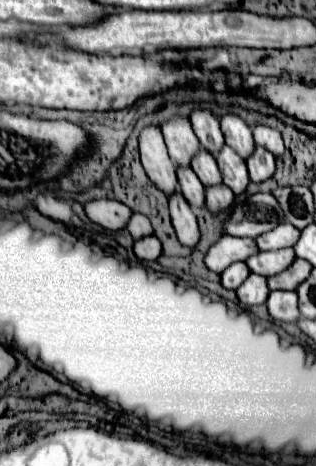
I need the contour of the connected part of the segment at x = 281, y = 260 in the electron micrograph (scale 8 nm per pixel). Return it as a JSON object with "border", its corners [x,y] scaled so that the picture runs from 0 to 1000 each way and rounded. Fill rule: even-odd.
{"border":[[[889,532],[889,536],[851,536],[851,541],[813,541],[801,549],[788,549],[775,558],[775,567],[788,571],[794,584],[826,588],[826,592],[864,592],[889,579],[902,579],[902,571],[915,571],[915,562],[927,562],[934,545],[921,532]]]}

